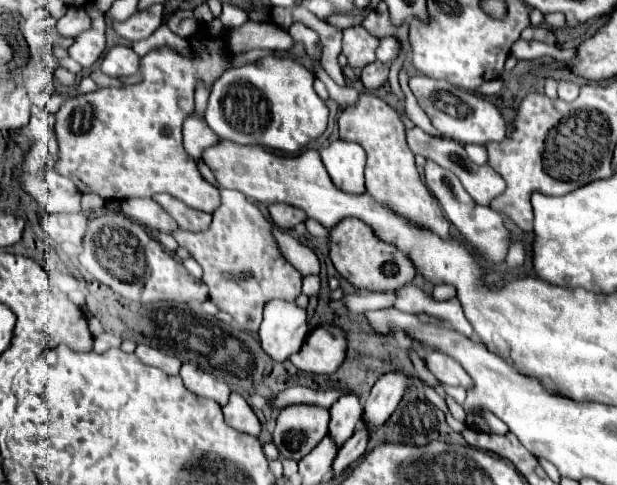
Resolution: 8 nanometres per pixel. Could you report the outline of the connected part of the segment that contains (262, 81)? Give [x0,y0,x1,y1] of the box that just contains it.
[206,55,328,153]

